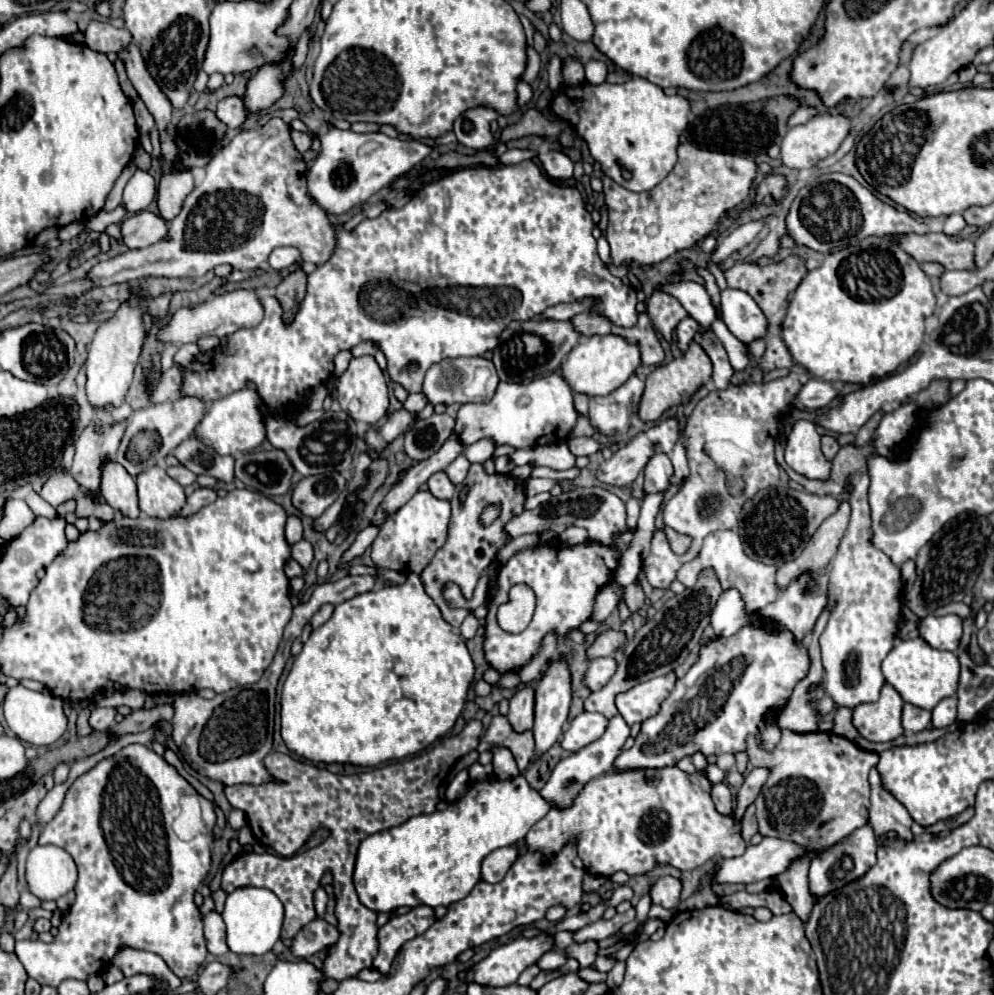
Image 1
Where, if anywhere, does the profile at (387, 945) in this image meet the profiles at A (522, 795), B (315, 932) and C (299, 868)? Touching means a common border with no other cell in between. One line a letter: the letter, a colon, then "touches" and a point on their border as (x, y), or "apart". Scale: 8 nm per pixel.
A: touches (424, 904)
B: apart
C: touches (378, 947)

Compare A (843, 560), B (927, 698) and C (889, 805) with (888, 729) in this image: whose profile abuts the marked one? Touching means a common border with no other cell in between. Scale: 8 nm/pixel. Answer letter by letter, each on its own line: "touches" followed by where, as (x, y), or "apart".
A: touches (871, 701)
B: touches (896, 691)
C: apart

